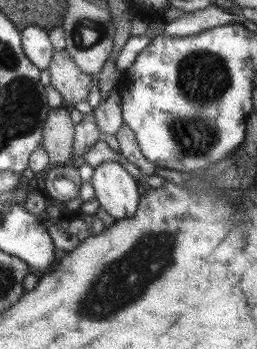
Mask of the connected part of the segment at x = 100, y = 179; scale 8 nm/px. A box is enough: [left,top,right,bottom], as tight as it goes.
[91,161,139,219]

